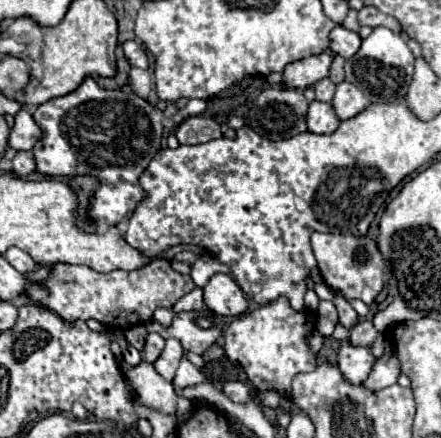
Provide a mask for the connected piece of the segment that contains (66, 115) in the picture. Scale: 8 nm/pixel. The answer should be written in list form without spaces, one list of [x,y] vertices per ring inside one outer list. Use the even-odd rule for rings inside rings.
[[[86,77],[76,91],[38,105],[32,117],[42,129],[42,137],[34,145],[36,171],[50,177],[96,177],[98,189],[90,197],[88,221],[118,225],[130,219],[146,199],[138,179],[160,149],[164,113],[136,93],[108,91],[98,87],[92,77]]]

